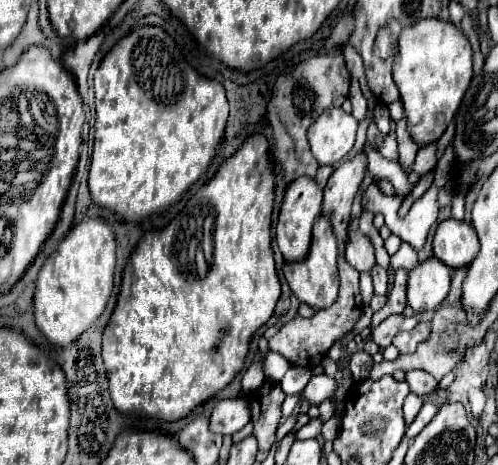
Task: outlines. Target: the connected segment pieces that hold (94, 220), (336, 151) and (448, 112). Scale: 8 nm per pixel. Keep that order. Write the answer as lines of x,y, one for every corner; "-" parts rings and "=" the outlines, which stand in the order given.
85,217
75,223
59,241
51,257
45,259
35,283
35,323
55,345
73,343
103,313
113,289
115,235
101,217
=
333,107
325,111
311,127
309,127
309,145
311,153
319,165
335,165
339,163
355,143
357,119
347,115
341,107
=
425,19
405,27
399,35
393,77
401,93
405,117
413,139
427,145
443,135
473,77
473,49
467,35
445,19

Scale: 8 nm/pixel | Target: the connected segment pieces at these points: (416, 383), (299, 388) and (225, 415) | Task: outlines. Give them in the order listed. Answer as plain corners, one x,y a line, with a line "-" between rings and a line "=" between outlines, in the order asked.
407,371
407,383
409,383
411,391
417,395
425,395
427,391
437,389
437,385
439,385
437,379
429,377
429,373
425,373
425,371
=
291,367
285,377
281,379
281,389
285,395
299,395
303,393
307,381
311,379
311,371
303,367
=
245,397
221,399
211,413
211,429
221,435
233,435
249,423
249,405

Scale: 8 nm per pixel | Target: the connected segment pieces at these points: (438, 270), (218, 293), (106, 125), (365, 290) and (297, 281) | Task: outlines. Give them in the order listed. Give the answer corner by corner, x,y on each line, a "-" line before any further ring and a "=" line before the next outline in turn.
429,257
409,271
407,303
413,311
433,311
449,293
449,267
=
255,133
243,141
243,145
217,169
215,177
205,183
183,207
175,219
171,219
163,229
149,229
133,249
121,281
121,291
117,297
115,311
107,323
107,331
103,333
103,355
105,355
105,369
109,377
109,391
115,407
119,411
135,411
149,417
157,417
163,421
177,421
185,417
191,409
201,405
203,401
211,399
217,391
221,391
243,367
245,355
249,349
249,339
253,333
267,323
267,319
273,315
273,309
277,305
277,299
281,295
279,277
275,271
273,261
273,249
271,249
271,215
273,215
273,203
275,203
275,173
273,163
269,157
269,141
263,133
=
143,25
133,29
129,35
125,35
123,39
119,39
115,43
115,47
103,57
95,77
93,77
93,85
95,85
95,147
93,147
93,155
91,155
91,169
89,169
89,189
91,189
91,197
97,205
107,207
111,211
115,211
117,215
121,215
127,221
141,221
147,215
155,213
155,211
165,211
167,207
171,207
173,203
177,203
181,199
181,195
189,189
189,185
193,185
207,169
207,165
211,163
211,159
215,157
215,149
219,139
225,133
225,123
227,123
227,115
229,115
229,105
227,105
227,97
225,97
225,89
219,81
215,79
207,79
203,75
199,75
185,59
185,55
181,53
179,45
175,43
175,39
165,33
161,27
155,25
=
368,272
360,273
359,288
363,305
366,307
369,305
374,295
372,278
=
321,215
313,225
313,241
309,255
303,263
285,263
285,279
301,303
313,305
317,309
329,307
339,293
339,273
337,273
337,237
333,233
329,217

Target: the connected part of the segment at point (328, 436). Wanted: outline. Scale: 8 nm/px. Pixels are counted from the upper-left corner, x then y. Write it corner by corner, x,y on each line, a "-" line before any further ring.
333,415
331,419
327,419
325,423
323,423
323,431
321,431
321,437
325,439
325,441
333,441
335,437
337,437
337,433
339,433
339,425
341,425
341,421

